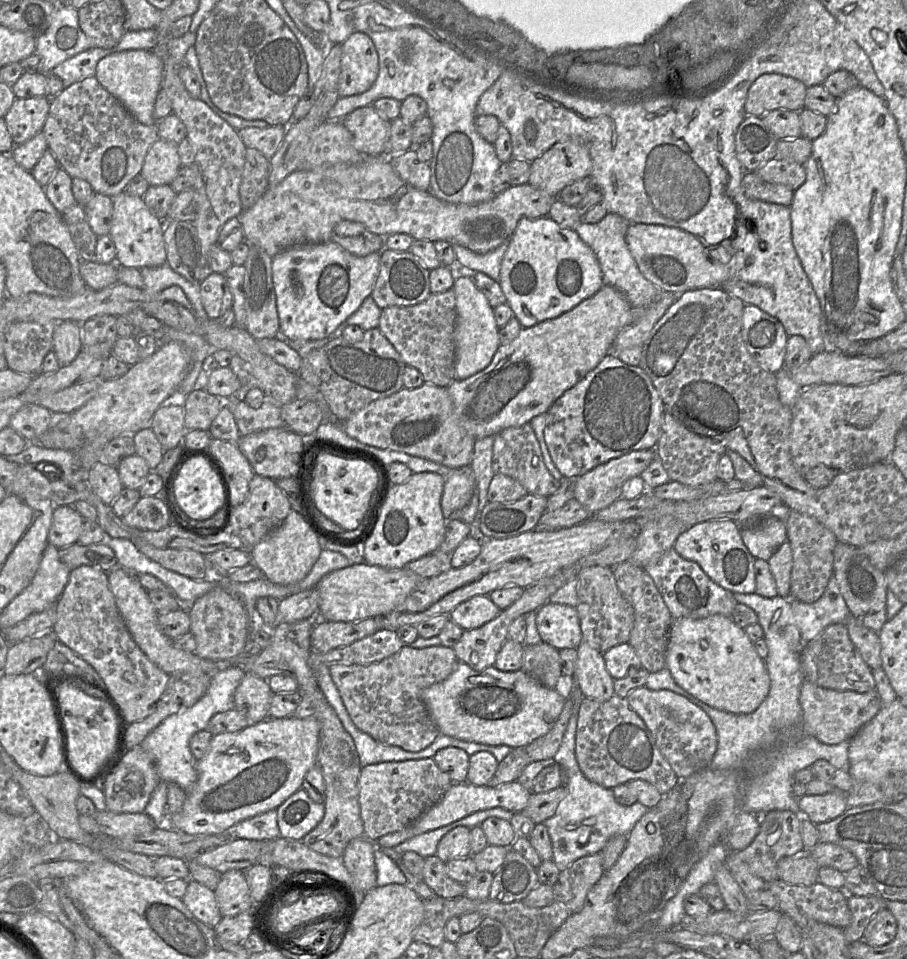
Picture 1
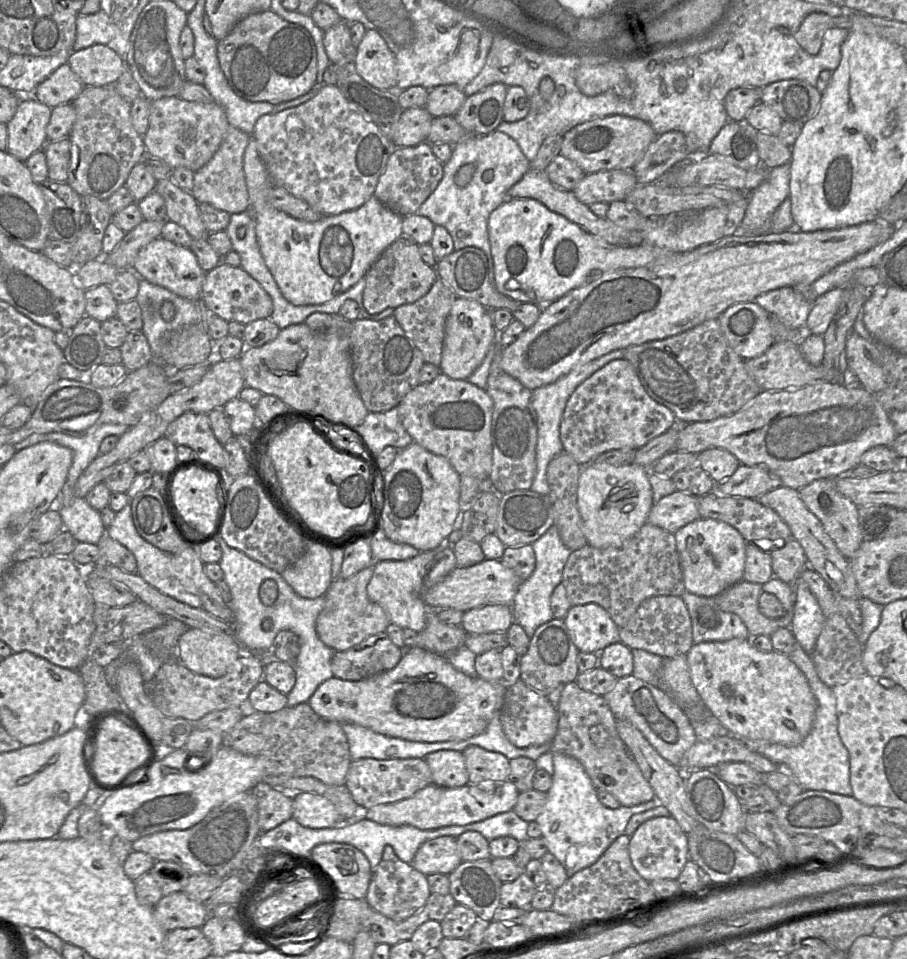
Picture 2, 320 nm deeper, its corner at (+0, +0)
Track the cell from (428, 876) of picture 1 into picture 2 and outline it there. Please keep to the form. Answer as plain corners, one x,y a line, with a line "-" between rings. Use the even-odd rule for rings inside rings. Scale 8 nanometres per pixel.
491,859
462,861
449,875
450,894
457,902
473,910
479,919
494,920
500,906
502,882
495,875

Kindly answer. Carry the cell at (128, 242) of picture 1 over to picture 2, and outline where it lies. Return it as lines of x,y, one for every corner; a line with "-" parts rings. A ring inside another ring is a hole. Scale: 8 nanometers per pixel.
159,237
140,250
132,271
138,277
164,287
178,296
194,301
201,299
206,272
201,269
196,255
190,248
182,247

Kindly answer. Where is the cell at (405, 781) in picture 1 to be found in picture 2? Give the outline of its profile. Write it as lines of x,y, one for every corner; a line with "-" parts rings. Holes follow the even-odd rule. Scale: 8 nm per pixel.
362,758
352,761
346,775
346,787
360,810
388,804
412,797
432,784
430,768
423,758
377,760

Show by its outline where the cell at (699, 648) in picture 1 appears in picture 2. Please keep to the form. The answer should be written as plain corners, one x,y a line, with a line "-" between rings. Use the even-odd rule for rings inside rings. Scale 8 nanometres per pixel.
733,638
693,644
686,654
690,677
697,692
712,715
729,734
743,741
769,742
794,746
809,734
817,708
808,680
788,655
764,652
751,645
750,639

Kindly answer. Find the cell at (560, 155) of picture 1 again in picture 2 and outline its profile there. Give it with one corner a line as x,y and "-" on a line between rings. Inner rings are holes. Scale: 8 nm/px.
609,115
580,123
563,135
559,155
573,161
585,174
612,169
632,169
657,134
650,124
624,115

